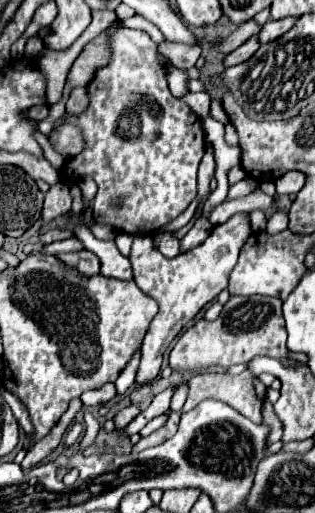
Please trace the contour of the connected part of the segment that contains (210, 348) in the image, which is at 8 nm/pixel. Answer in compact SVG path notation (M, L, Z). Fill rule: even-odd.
M230 296L216 320L210 322L200 318L180 334L170 352L168 364L172 370L204 370L208 366L228 368L232 364L246 364L254 356L270 356L282 360L286 368L294 368L298 362L288 354L282 300L270 296Z

